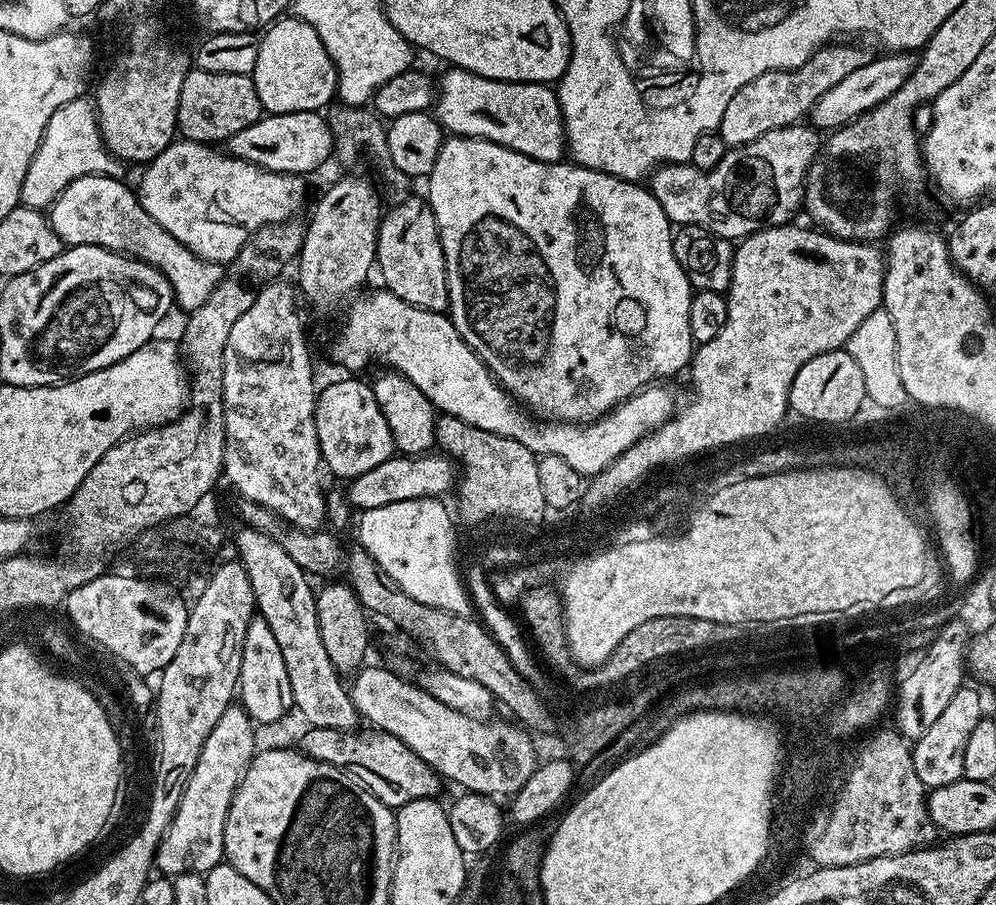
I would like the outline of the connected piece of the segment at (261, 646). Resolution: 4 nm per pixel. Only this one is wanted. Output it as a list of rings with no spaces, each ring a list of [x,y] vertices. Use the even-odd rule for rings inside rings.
[[[259,614],[253,616],[246,630],[246,642],[242,652],[240,667],[240,683],[238,700],[245,712],[257,725],[276,724],[288,711],[293,711],[290,679],[286,670],[285,659],[282,658],[281,647],[274,638],[270,626]],[[241,700],[241,701],[240,701]]]

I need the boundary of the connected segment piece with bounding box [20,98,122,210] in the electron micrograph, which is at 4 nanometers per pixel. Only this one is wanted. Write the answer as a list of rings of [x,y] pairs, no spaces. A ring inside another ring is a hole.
[[[81,98],[66,102],[52,117],[44,131],[38,150],[32,155],[26,178],[20,187],[20,204],[26,208],[47,209],[74,182],[83,176],[121,175],[121,161],[109,152],[100,137],[94,104],[91,99]]]

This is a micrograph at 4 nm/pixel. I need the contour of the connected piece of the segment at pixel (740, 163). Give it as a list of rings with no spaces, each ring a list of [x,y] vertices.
[[[797,122],[770,130],[762,134],[762,138],[755,140],[753,144],[742,144],[729,147],[728,153],[708,172],[703,172],[694,167],[690,162],[687,164],[661,164],[651,173],[650,190],[654,198],[666,210],[669,220],[673,225],[683,226],[693,224],[699,228],[710,230],[714,235],[723,240],[739,242],[745,236],[754,234],[759,228],[777,228],[779,224],[789,223],[792,216],[802,208],[804,199],[804,179],[808,176],[808,168],[816,159],[821,147],[822,140],[817,129],[804,122]]]

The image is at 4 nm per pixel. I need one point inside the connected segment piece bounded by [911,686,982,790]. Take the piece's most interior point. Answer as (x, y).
(938, 755)

